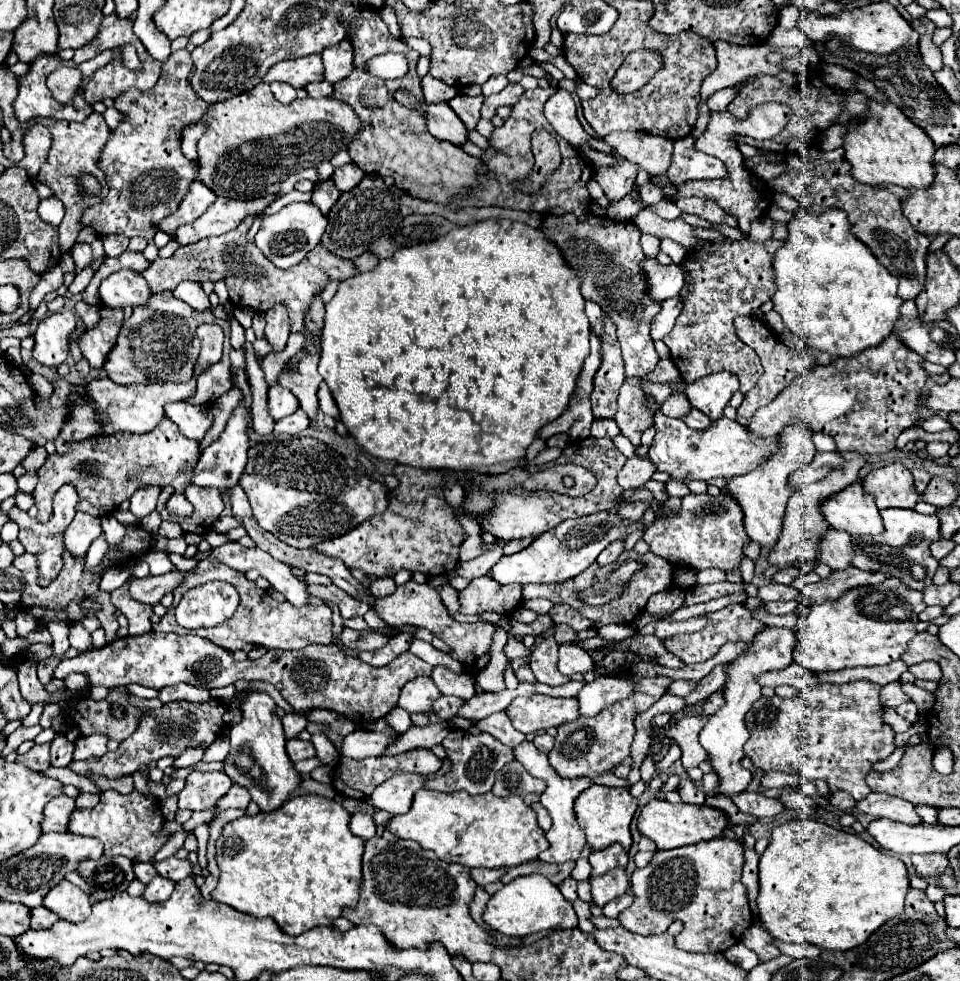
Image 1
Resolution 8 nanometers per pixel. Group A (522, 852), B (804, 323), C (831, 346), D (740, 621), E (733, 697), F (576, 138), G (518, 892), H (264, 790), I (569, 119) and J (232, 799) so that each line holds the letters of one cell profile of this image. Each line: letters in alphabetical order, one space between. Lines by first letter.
A
B C
D
E
F I
G
H
J

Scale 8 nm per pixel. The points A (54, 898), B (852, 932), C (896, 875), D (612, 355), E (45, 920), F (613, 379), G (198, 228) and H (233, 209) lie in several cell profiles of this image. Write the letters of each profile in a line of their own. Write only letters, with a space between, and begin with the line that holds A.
A
B C
D F
E
G H

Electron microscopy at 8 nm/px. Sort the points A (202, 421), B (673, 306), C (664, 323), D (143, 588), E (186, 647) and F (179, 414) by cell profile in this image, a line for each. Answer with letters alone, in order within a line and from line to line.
A F
B C
D
E

